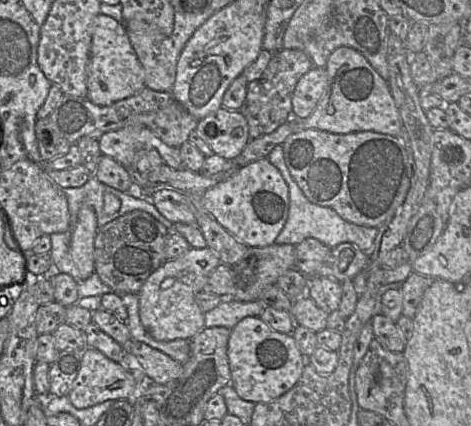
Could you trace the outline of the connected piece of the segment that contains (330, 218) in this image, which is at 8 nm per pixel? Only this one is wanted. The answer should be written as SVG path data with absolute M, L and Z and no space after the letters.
M281 145L276 146L270 152L267 159L280 171L289 188L288 218L283 229L277 236L275 244L289 244L296 246L305 239L314 238L331 249L342 243L351 243L365 253L370 252L377 235L377 228L350 223L342 219L333 209L310 202L292 178L285 163L284 151Z

